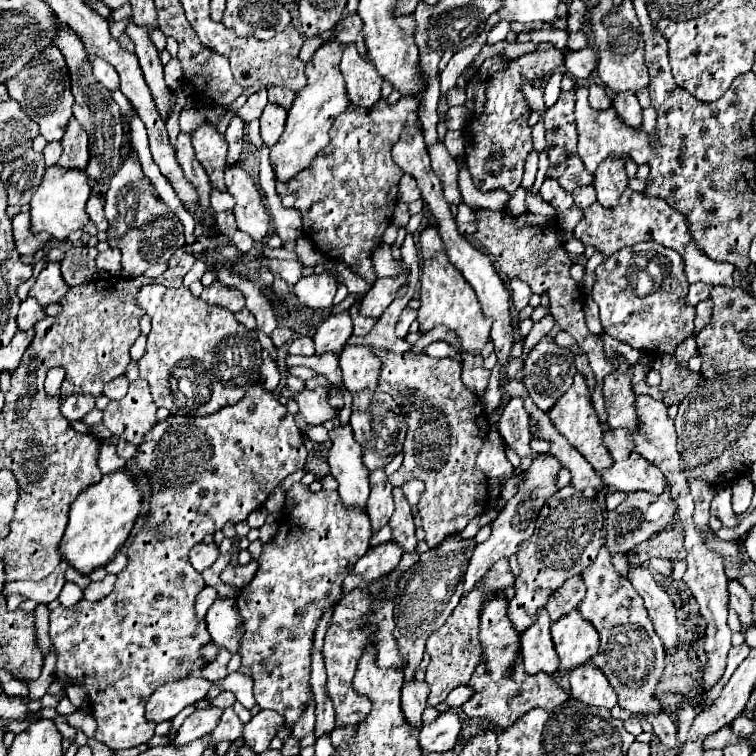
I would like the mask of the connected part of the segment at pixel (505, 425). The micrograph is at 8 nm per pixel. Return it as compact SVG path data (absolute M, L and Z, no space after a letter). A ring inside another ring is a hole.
M512 398L508 402L508 406L504 408L504 414L498 422L498 428L500 428L500 434L504 438L504 442L508 446L512 446L518 456L532 456L536 458L536 454L530 450L530 430L528 430L528 424L530 424L530 416L526 414L524 406L522 406L522 400L520 398Z

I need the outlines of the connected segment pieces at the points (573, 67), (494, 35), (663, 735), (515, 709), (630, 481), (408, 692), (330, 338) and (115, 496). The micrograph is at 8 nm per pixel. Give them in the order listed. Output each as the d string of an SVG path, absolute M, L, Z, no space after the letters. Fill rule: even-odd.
M586 46L582 50L568 50L568 48L563 48L561 51L564 54L564 58L566 58L564 60L566 70L574 78L578 78L578 80L588 78L592 74L592 70L596 68L596 52L590 46Z
M500 20L498 24L494 24L492 28L490 28L490 44L496 44L496 42L500 42L500 40L504 40L506 38L506 34L508 34L508 30L510 30L510 22L506 20Z
M634 713L632 716L645 718L652 725L653 732L659 738L660 743L665 747L678 746L677 726L666 713Z
M492 598L484 604L480 616L480 644L484 650L484 660L474 670L468 686L474 688L474 696L462 706L468 718L488 718L496 730L512 726L522 714L532 708L556 708L568 700L568 694L552 680L548 674L526 674L520 656L520 638L508 620L508 602L504 598Z
M618 428L604 432L604 444L614 458L614 466L602 472L602 480L610 490L646 490L652 494L660 494L666 488L664 474L646 458L638 456L638 452L634 452L634 440L630 440L630 430Z
M412 678L410 682L406 682L402 686L402 710L408 718L408 722L416 728L422 726L422 712L426 708L426 698L428 698L428 684L426 682L418 682L416 678Z
M344 310L344 312L332 314L328 320L322 322L322 326L318 328L318 332L314 336L316 354L324 354L324 352L340 354L350 336L352 336L350 312Z
M126 468L104 474L100 484L86 488L70 508L70 522L60 544L64 560L82 574L102 568L124 546L138 516L142 516L142 492L136 478Z

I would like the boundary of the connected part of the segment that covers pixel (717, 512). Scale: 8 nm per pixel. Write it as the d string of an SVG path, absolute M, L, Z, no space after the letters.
M722 488L722 490L714 496L710 514L716 516L716 518L720 518L720 520L722 520L722 526L734 528L734 526L738 526L738 520L736 520L736 514L734 514L732 506L730 506L730 496L732 496L732 490L730 490L730 488Z

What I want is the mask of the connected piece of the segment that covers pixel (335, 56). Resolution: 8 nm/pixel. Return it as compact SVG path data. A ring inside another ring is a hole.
M332 36L332 38L324 40L322 48L318 48L318 52L306 64L308 82L302 90L296 92L296 100L288 112L286 130L280 136L278 144L274 148L270 148L270 162L274 164L274 174L282 182L294 178L300 170L304 170L314 160L314 156L322 148L328 146L328 142L330 142L328 130L332 128L332 122L336 120L336 116L340 112L344 112L350 106L344 78L338 70L340 58L342 58L342 48L344 48L344 44L340 44Z

